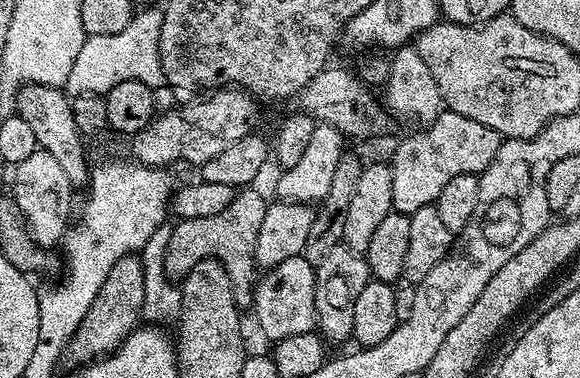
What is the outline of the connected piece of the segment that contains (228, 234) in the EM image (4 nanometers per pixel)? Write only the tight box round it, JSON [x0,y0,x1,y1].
[164,186,268,310]

